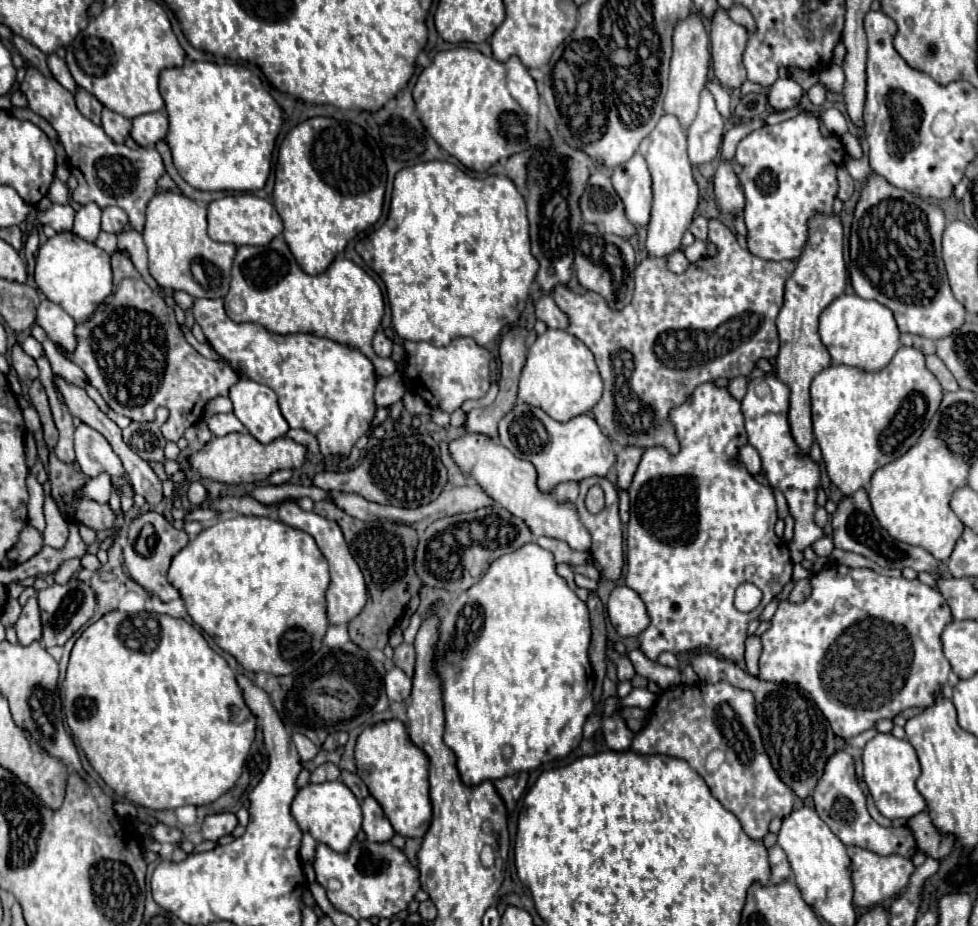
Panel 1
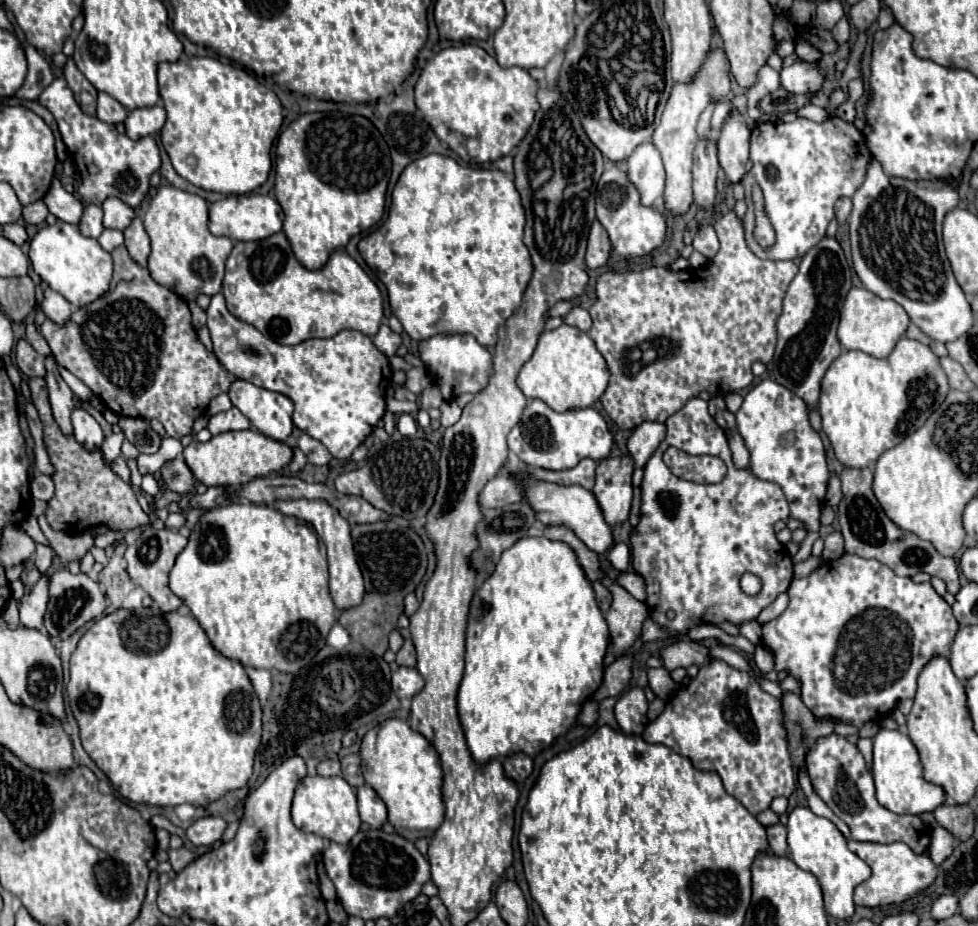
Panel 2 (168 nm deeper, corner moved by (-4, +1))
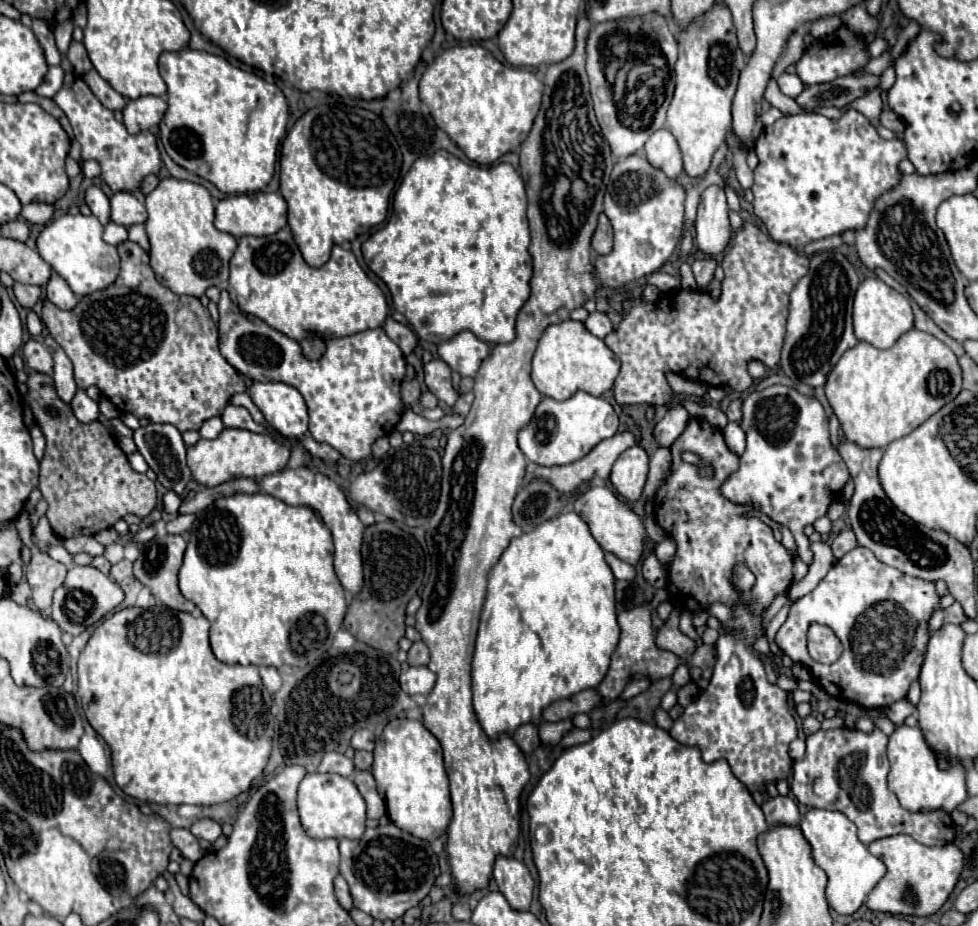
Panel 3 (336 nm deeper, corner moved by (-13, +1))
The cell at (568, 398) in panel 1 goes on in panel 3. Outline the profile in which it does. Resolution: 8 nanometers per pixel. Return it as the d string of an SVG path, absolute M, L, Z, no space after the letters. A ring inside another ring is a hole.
M573 319L547 327L533 355L531 379L537 391L557 401L565 401L577 391L585 391L589 395L599 397L613 387L617 375L619 375L619 359L615 357L615 353L603 343L603 339L591 335L581 321Z

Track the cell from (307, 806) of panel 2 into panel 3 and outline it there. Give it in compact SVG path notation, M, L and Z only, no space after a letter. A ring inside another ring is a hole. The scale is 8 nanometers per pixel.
M307 773L299 785L299 817L301 825L313 839L361 839L367 821L367 805L361 797L357 785L349 777L341 775L323 775L323 773Z

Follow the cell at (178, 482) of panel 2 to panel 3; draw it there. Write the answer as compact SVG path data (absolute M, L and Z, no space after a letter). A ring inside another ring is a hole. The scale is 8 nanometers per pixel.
M151 423L147 427L139 427L133 433L133 441L139 449L139 453L145 457L145 461L149 463L149 467L157 473L159 483L169 489L175 491L177 495L183 495L185 487L191 483L191 469L187 467L187 449L185 443L181 439L181 433L173 427L173 425L161 425L161 423Z

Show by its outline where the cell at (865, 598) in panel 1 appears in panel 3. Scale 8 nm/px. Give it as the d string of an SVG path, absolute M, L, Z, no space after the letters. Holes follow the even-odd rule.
M855 547L855 551L843 555L843 559L839 559L829 569L829 573L819 581L819 585L811 593L791 603L787 621L777 631L775 643L795 663L809 667L811 675L815 677L815 681L819 681L819 685L825 689L829 697L853 701L863 709L887 709L889 705L905 699L911 683L919 679L927 643L931 639L929 619L937 611L937 605L939 595L935 591L933 581L905 575L899 569L881 563L869 549ZM813 623L827 625L843 643L841 657L831 665L817 663L807 653L807 631Z

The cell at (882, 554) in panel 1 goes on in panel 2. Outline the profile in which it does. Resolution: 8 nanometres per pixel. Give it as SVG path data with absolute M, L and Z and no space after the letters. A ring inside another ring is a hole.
M844 467L844 471L840 473L840 479L842 479L844 497L838 505L838 521L840 521L844 541L846 541L846 553L856 553L860 557L876 559L888 565L900 577L914 577L916 573L924 571L932 577L940 577L946 583L948 593L952 595L958 593L960 581L958 581L958 565L954 557L940 555L930 541L924 541L918 535L900 529L894 521L886 517L878 499L872 493L872 469L870 467L864 467L864 469Z

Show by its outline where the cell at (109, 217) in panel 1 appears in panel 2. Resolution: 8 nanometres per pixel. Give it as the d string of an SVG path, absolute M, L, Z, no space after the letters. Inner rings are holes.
M118 197L106 199L102 203L102 211L104 211L104 219L102 219L104 227L110 227L110 229L124 231L134 219L134 209L124 201L120 201Z

